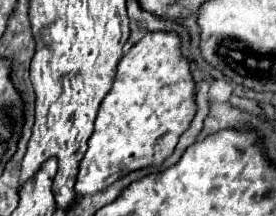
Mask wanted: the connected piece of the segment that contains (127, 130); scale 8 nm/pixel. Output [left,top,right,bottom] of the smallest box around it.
[75,32,197,196]

